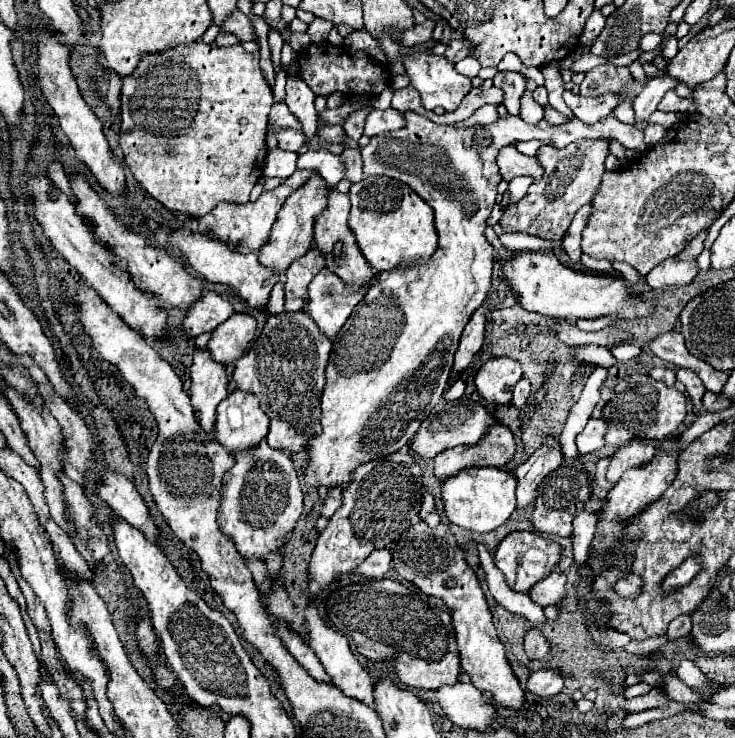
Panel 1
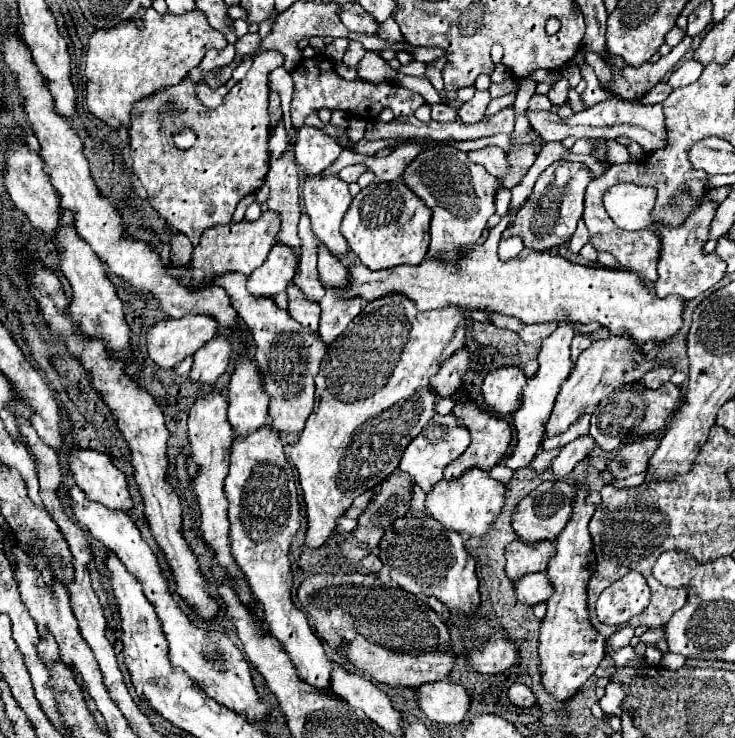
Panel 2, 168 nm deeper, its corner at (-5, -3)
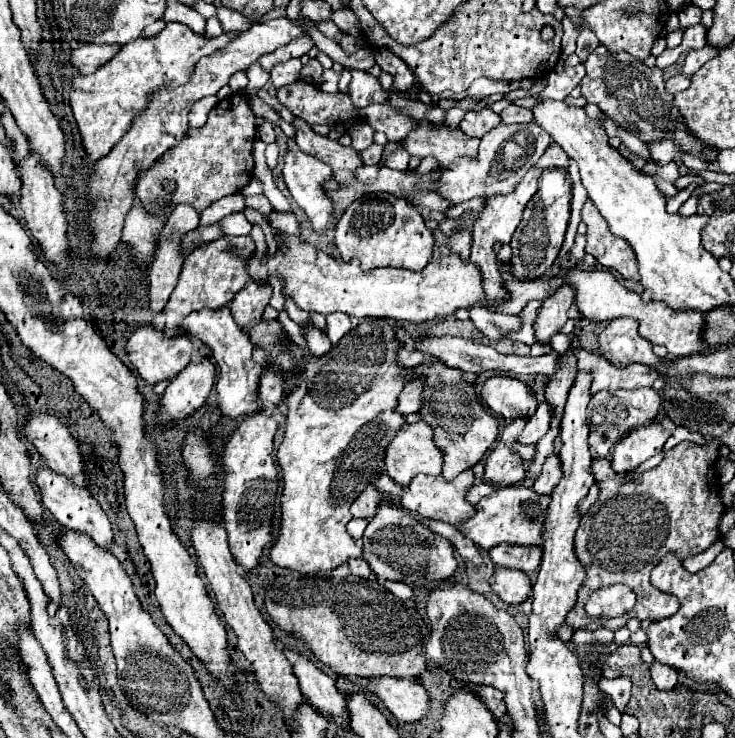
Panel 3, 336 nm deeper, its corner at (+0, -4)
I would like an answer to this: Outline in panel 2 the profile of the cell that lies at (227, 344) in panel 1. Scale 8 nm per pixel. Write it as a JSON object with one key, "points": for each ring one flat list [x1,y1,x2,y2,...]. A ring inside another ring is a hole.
{"points":[[217,334,211,342,207,342,193,354,195,362,191,368,191,380,199,384,213,384,227,370,227,364,231,360,231,350,233,344,229,336]]}

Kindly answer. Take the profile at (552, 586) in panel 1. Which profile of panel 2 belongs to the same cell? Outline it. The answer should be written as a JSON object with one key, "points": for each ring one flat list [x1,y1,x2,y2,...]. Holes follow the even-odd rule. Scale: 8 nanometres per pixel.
{"points":[[529,574,515,582,515,592,519,602,535,606,539,602,547,602,547,598,551,598,553,588,545,574]]}

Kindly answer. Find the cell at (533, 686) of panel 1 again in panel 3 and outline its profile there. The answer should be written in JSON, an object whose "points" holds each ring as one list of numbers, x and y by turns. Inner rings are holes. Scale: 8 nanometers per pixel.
{"points":[[478,687,476,695,482,699,482,703,490,709,490,713,494,713,496,719,506,715,506,705,504,705,504,693,500,689,494,687]]}

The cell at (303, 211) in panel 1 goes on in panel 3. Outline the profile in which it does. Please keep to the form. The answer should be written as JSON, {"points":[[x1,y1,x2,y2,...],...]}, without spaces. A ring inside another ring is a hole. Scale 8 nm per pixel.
{"points":[[250,281,240,293,236,293,228,307,240,329,248,331,252,325,260,321,262,311,270,301,270,295,272,295,270,285,254,285,254,281]]}

